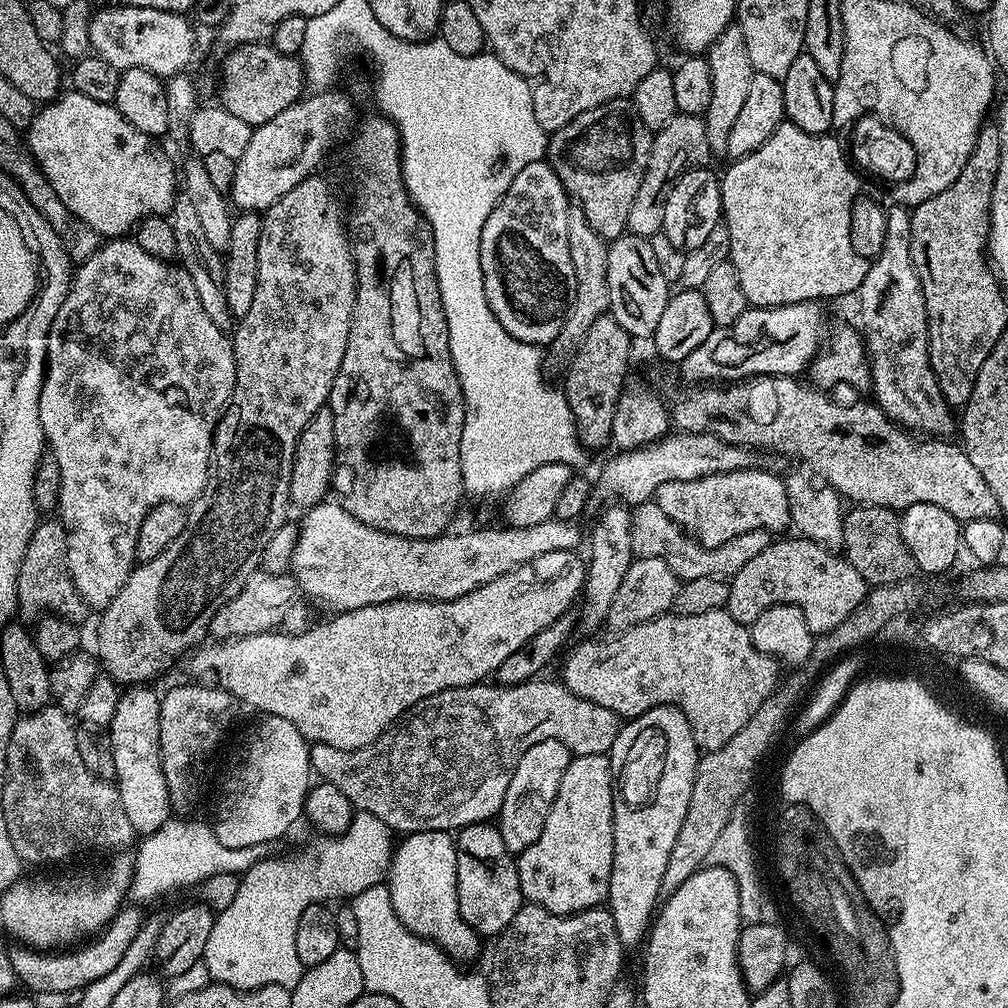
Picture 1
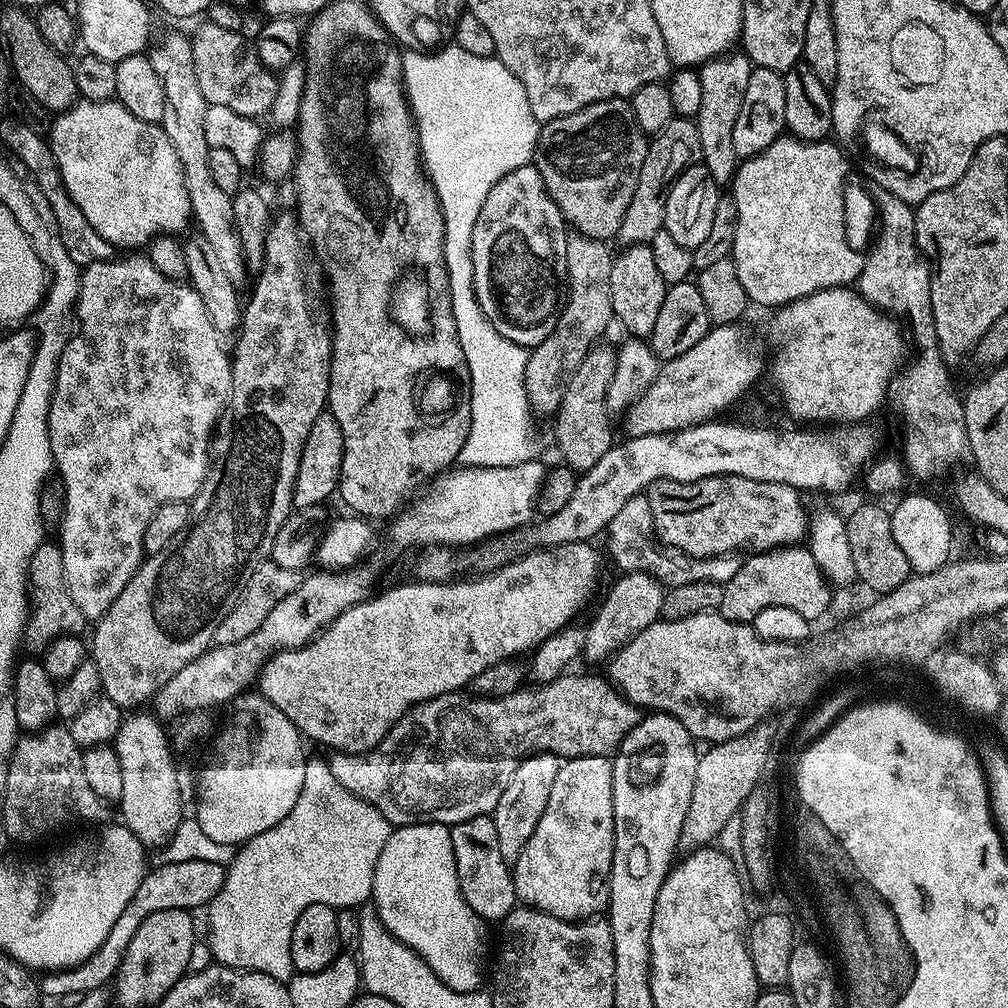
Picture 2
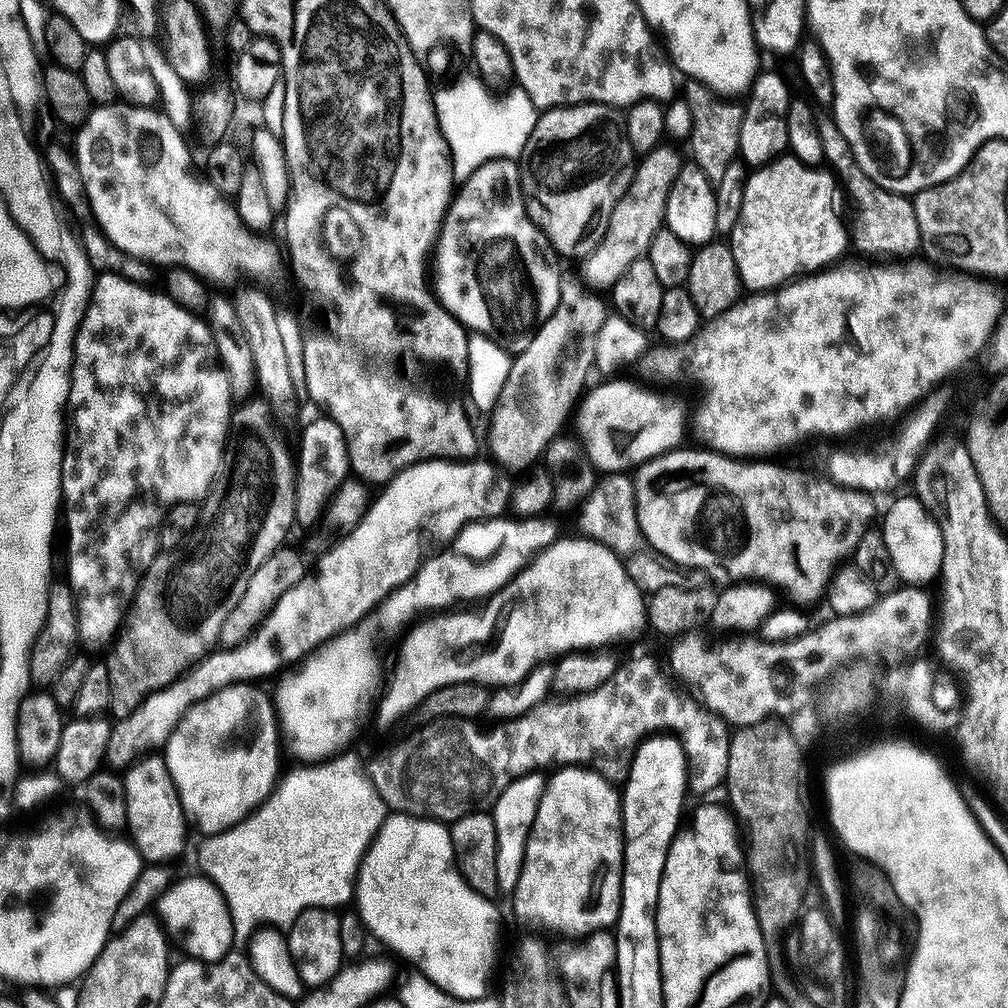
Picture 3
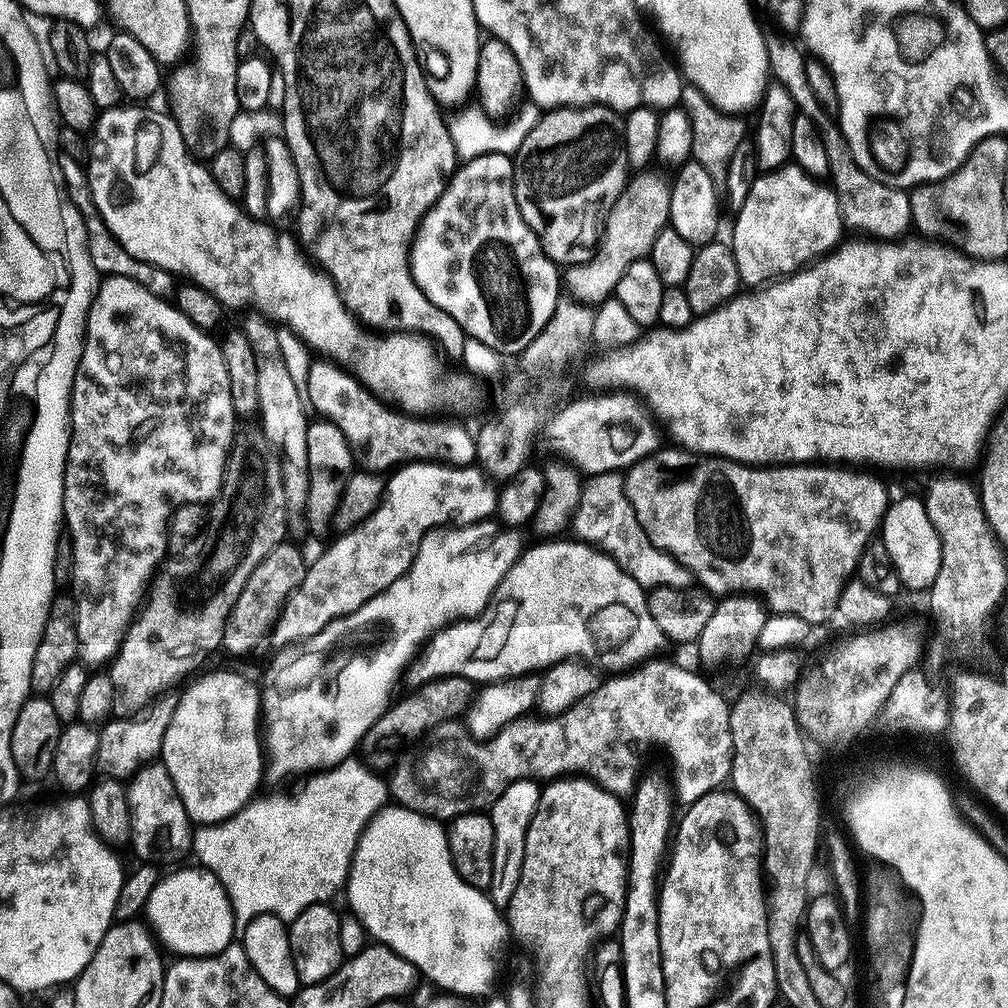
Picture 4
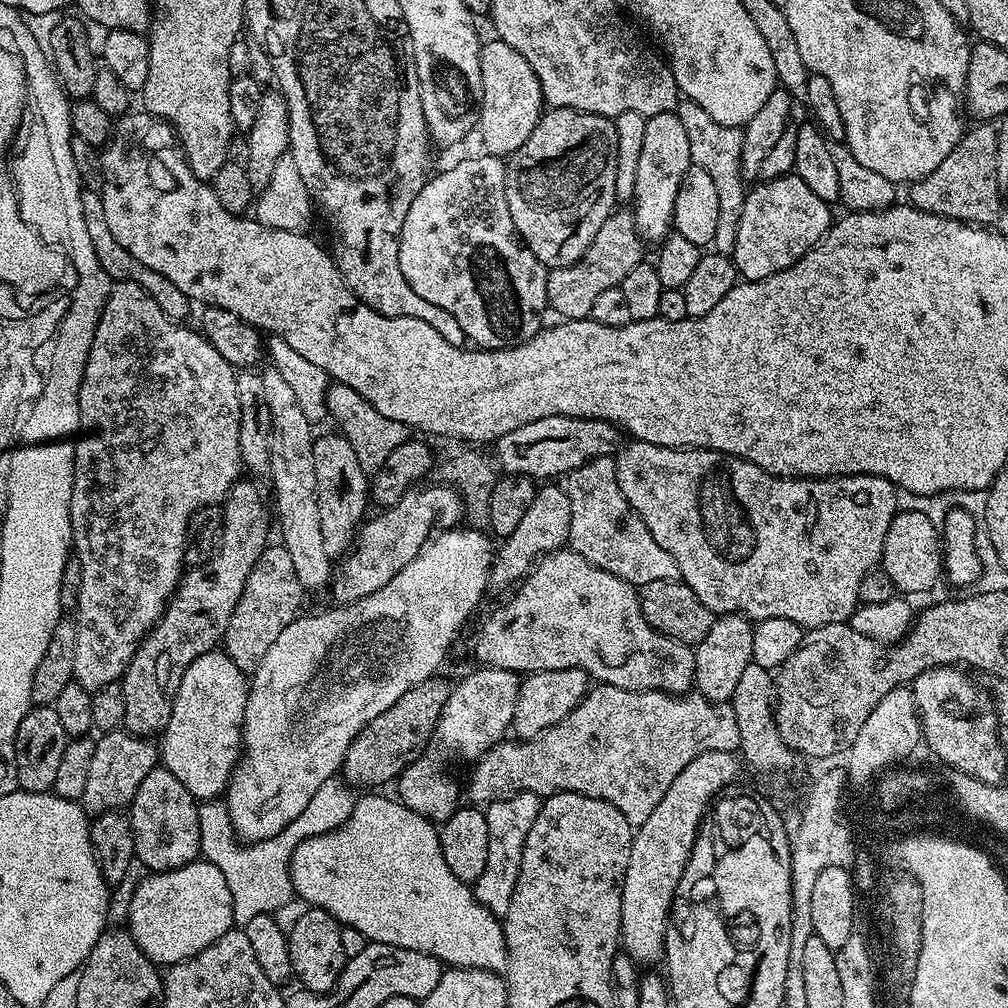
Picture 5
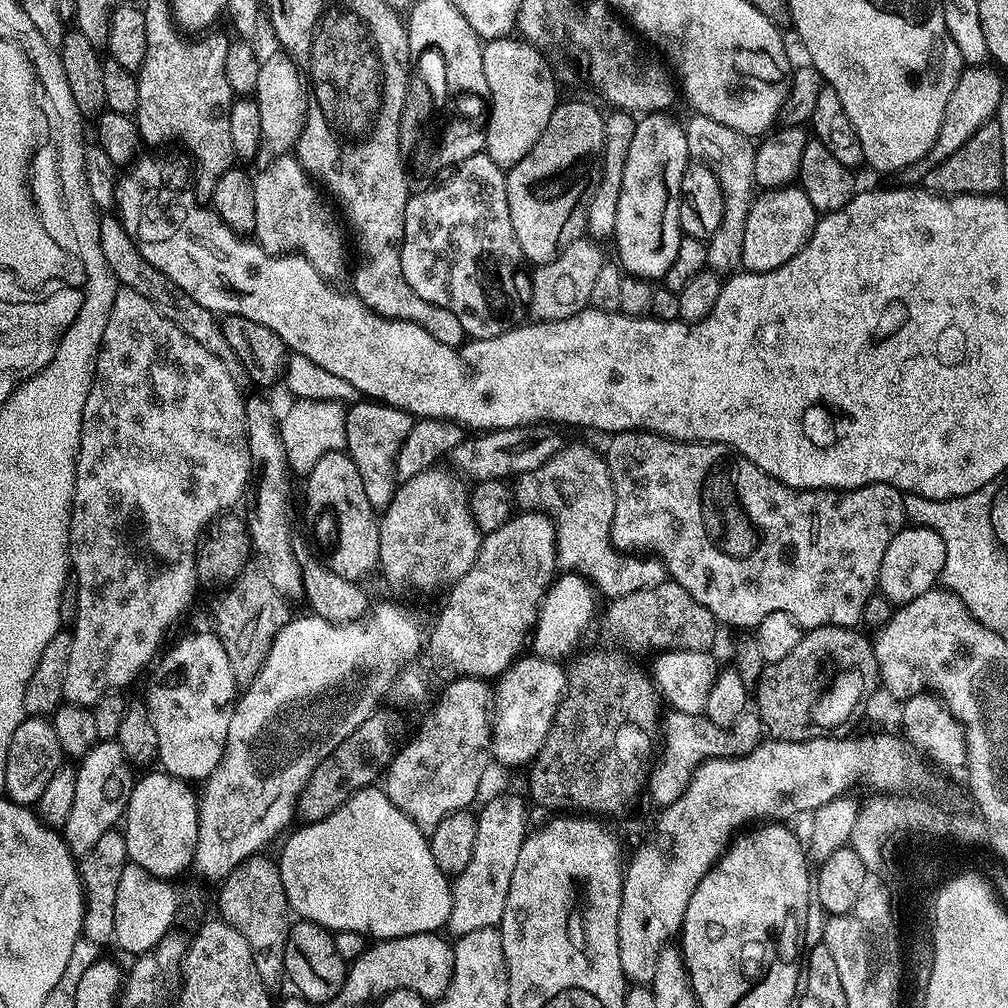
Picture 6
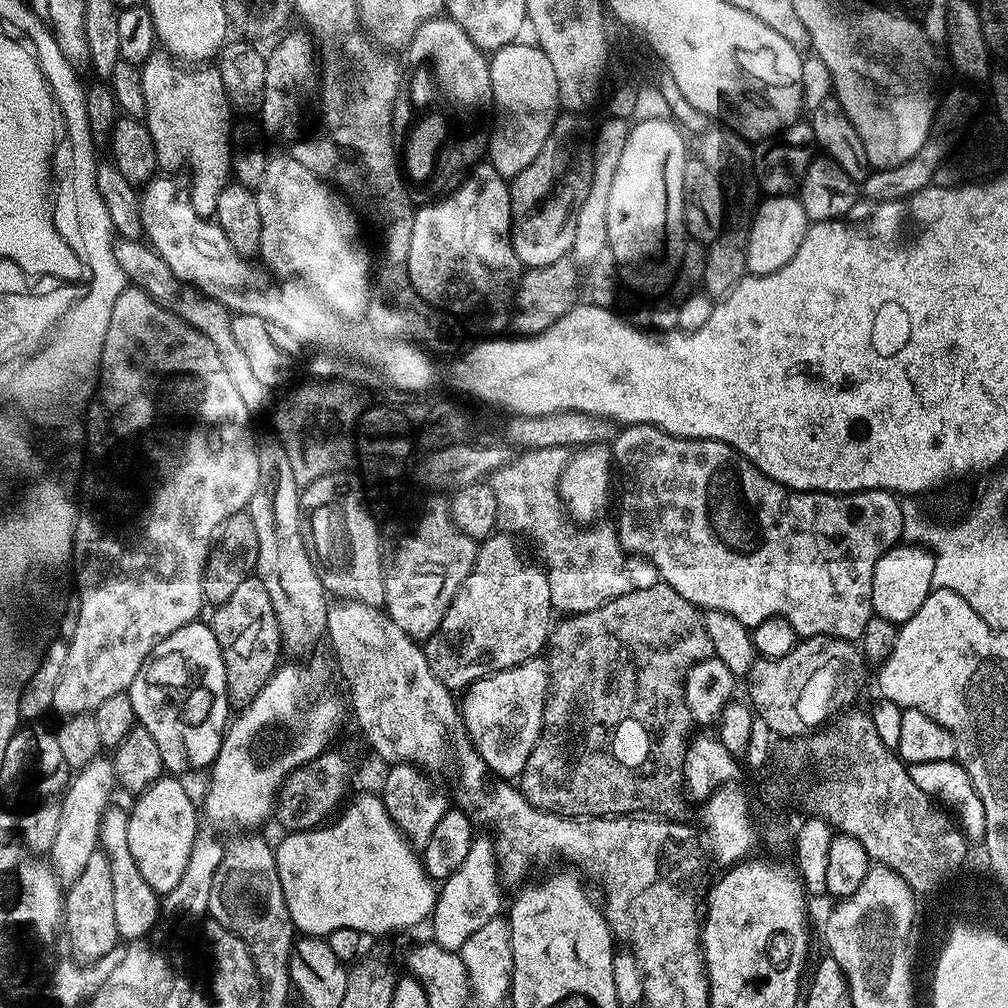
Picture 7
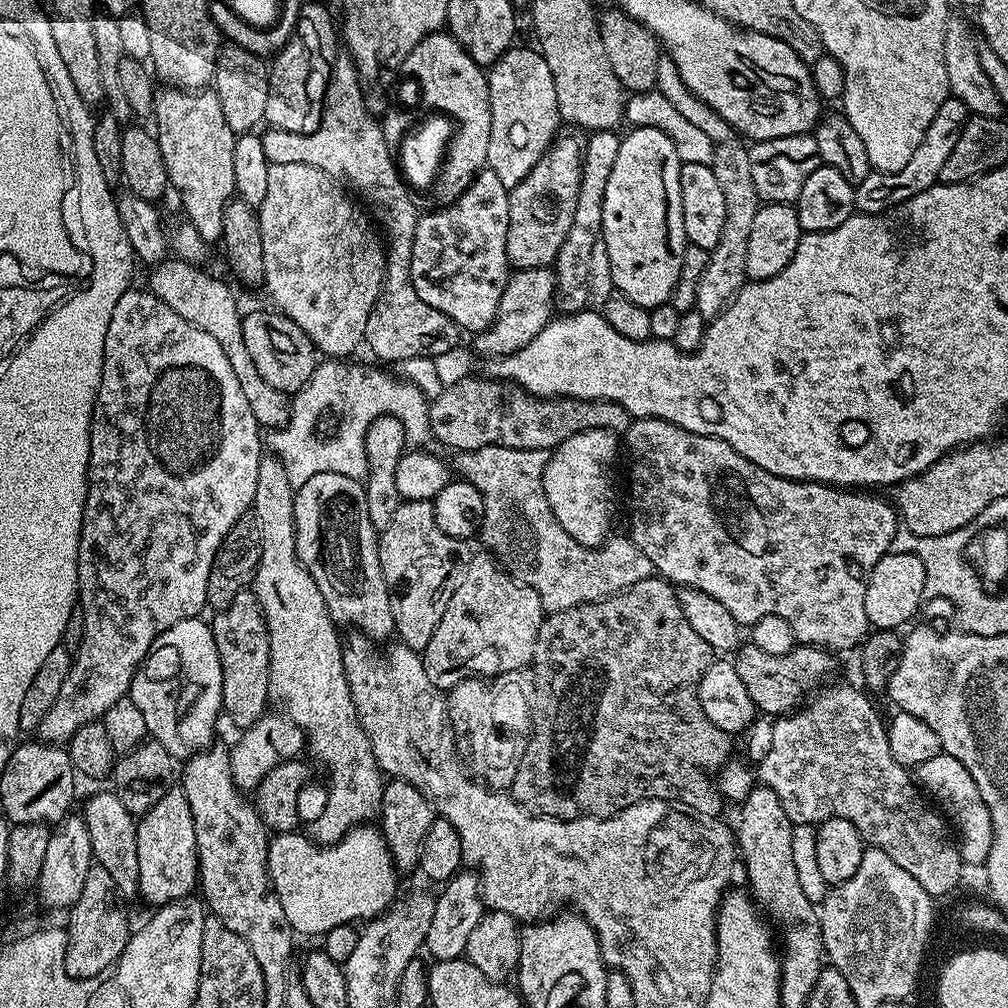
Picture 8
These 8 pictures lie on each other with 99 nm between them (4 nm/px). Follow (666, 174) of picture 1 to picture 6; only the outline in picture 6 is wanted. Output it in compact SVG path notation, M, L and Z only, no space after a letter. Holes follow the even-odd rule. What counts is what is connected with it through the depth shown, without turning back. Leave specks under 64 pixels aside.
M581 238L570 242L565 248L561 248L560 256L554 258L554 262L539 265L530 276L530 312L532 312L537 321L542 320L561 320L570 318L574 314L583 312L590 305L590 294L594 287L594 282L598 279L598 274L606 263L604 252L596 244L597 241L592 238Z

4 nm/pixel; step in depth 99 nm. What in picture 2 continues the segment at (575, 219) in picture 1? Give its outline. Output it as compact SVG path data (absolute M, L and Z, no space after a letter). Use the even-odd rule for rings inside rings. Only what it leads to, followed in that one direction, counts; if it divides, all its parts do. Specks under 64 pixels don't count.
M579 234L569 235L566 242L566 270L568 290L564 309L560 311L554 330L546 339L528 353L524 371L524 390L528 407L533 413L548 416L559 413L562 394L566 394L568 380L574 378L574 370L582 366L582 358L601 343L604 331L614 324L610 302L610 270L614 252L602 240Z

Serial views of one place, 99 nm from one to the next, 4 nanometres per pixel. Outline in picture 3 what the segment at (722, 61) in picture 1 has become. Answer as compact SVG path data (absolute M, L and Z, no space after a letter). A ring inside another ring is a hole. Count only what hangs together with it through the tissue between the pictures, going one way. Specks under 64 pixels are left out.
M688 80L685 85L682 96L687 100L692 115L691 163L703 170L708 180L715 182L722 178L722 174L726 174L726 166L730 166L730 162L737 159L744 109L735 99L721 98L701 80Z

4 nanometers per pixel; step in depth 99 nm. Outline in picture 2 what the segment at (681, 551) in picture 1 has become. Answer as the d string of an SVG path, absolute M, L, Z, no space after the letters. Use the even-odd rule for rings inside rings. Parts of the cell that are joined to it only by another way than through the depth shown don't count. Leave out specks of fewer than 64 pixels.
M644 494L632 496L626 502L626 506L622 506L618 514L614 514L606 529L607 536L608 552L612 555L613 562L620 567L621 573L644 572L665 589L682 586L685 582L714 582L724 585L730 582L730 578L734 578L741 565L741 561L736 558L724 556L689 558L676 548L661 546L654 539L650 502Z

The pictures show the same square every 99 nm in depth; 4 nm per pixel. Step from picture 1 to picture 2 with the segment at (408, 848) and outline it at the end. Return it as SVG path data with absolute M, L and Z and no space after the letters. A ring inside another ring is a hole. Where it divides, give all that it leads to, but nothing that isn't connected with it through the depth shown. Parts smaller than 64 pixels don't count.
M405 824L393 827L390 838L386 846L382 846L382 854L378 854L378 866L374 870L374 886L372 887L371 903L376 909L376 915L384 924L384 929L393 938L402 941L408 948L412 948L420 957L434 970L436 977L442 981L450 990L455 992L475 992L481 987L480 971L484 968L484 940L480 937L480 927L482 921L479 916L470 910L466 898L462 898L460 887L458 886L458 874L456 873L456 863L454 862L454 850L452 849L452 830L446 824Z

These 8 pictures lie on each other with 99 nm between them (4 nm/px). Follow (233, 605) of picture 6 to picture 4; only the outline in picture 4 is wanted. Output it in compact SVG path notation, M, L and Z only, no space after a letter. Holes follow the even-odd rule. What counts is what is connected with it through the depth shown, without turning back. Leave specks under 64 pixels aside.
M291 543L274 546L274 550L270 550L258 566L254 566L254 574L246 578L246 586L242 586L242 594L238 594L238 602L234 602L234 610L230 610L224 627L223 651L228 651L232 656L244 656L254 651L267 636L269 639L273 635L284 604L302 582L306 571L306 559Z

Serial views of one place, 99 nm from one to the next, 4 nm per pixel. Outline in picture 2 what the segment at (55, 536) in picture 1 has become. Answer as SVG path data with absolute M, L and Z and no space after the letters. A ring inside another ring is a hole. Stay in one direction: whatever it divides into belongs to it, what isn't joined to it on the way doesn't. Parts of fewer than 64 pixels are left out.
M42 542L38 546L28 568L28 584L30 611L28 625L24 627L22 648L29 657L43 657L48 647L63 636L83 637L85 635L84 615L82 610L78 610L78 606L74 606L74 598L70 598L70 590L66 586L66 570L62 566L62 550L59 543Z

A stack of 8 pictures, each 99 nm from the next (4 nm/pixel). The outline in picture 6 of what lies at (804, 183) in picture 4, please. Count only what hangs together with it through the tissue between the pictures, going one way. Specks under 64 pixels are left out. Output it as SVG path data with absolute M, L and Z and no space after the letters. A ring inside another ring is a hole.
M799 186L770 188L761 191L750 206L750 218L746 218L746 239L742 242L742 265L749 272L769 272L794 258L807 244L816 228L818 213L810 206L810 198Z

